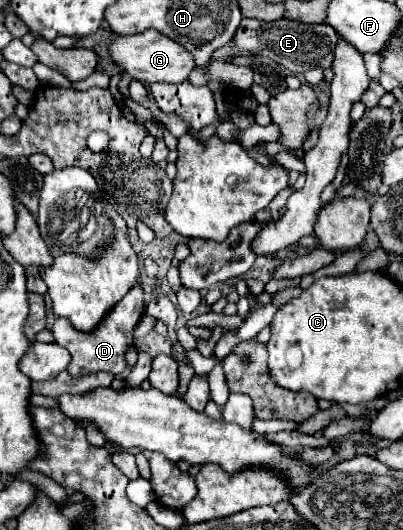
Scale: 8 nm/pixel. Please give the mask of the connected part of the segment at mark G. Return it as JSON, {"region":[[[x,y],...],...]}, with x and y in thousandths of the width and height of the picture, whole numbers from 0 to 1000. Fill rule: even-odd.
{"region":[[[357,57],[337,68],[298,68],[273,83],[273,102],[283,117],[318,136],[328,147],[377,158],[377,155],[412,155],[412,158],[447,158],[467,147],[467,140],[486,128],[486,117],[457,87],[442,79],[427,79],[407,64],[387,57]]]}

